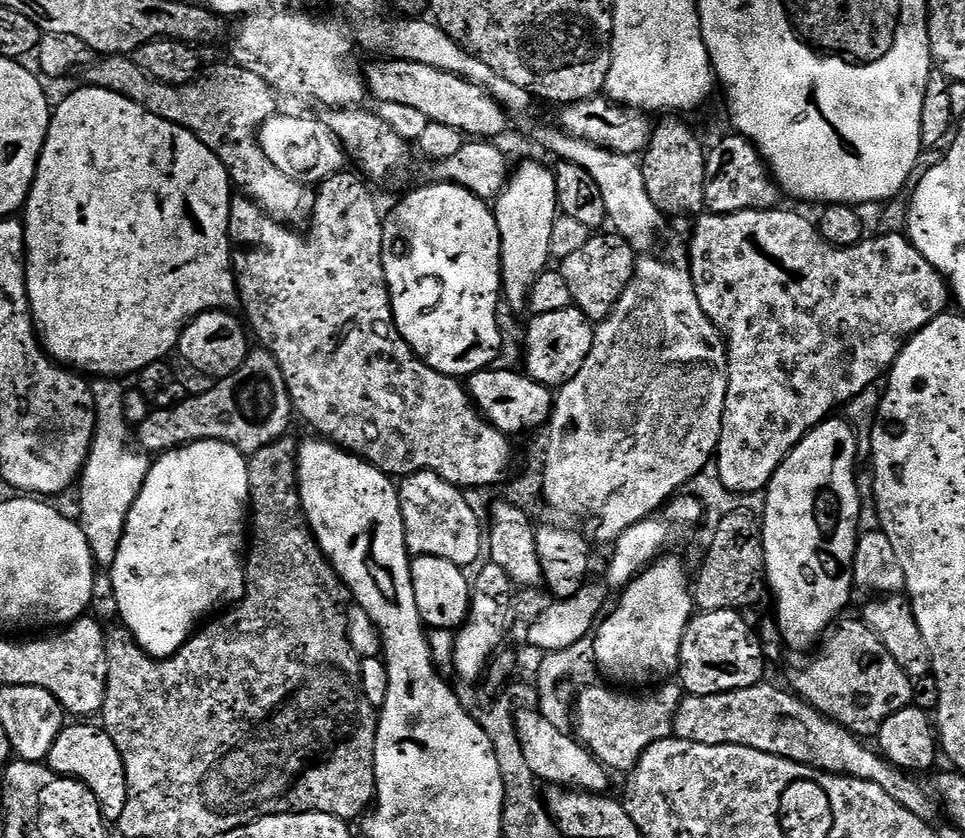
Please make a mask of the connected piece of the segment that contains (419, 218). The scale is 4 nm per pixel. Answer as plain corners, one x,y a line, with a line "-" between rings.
428,182
425,188
412,192
392,213
383,217
384,222
384,273
388,283
388,297
392,300
392,313
396,319
396,328
402,334
402,338
420,357
424,363
429,364
434,370
438,370
447,376
467,378
476,372
482,372
486,368
493,367
497,363
496,355
500,352
500,320
496,317
496,311
502,308
502,273
500,270
500,235
496,225
496,213
485,201
478,199
470,190
466,190
457,184
441,184

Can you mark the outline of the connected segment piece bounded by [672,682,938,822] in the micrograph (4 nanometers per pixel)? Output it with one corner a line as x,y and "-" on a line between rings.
761,682
733,692
722,694
706,694
705,696
685,695
678,706
678,714
674,718
672,731
675,739
686,742
702,742
706,746
750,746
750,750
762,750
766,754
781,756
787,760
793,760
799,764
805,764
811,768
817,768
819,772
832,772
835,776
849,776
866,782
874,782
874,786
882,786
898,806
906,806
910,814
929,822
935,821
938,804
933,793
927,787
919,784
919,779
913,778
902,768
895,766
875,747
867,748
865,741
849,728
824,716
811,704
805,704
799,696
793,694
787,687
775,688
769,682

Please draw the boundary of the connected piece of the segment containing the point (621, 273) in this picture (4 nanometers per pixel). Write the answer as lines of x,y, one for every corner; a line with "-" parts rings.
604,234
591,236
586,246
579,248
575,254
570,254
570,258
562,261
558,268
562,278
566,278
566,286
570,286
573,305
581,308
593,322
605,320
612,313
618,298
634,278
638,259
636,249
626,238
615,234
600,235

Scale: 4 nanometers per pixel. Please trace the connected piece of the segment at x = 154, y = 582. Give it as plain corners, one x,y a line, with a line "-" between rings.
199,440
193,444
184,444
181,448
171,448
169,452
159,453
151,461
148,473
146,474
146,482
142,486
142,490
138,494
138,498
134,502
134,506
130,510
130,514
126,518
126,526
124,527
124,533
122,534
122,542
118,546
118,554
114,558
114,562
111,566
112,581
114,582
114,595
118,598
118,610
120,615
118,617
119,623
130,630
130,634
133,638
136,639
136,645
148,653
149,656
155,656
157,660
165,660
167,656
172,656
175,652
180,649
181,646
187,644
189,640
192,639
194,633
197,631
199,620
206,616
205,618
211,617
213,614
211,612
216,612
219,608
221,610
231,609
233,606
239,604
240,600
244,596
244,587
245,587
245,563
246,563
246,525
250,520
250,501
252,495
250,494
250,474
248,473
248,462
249,457
245,453
240,452
234,446
230,446
226,442
221,440

